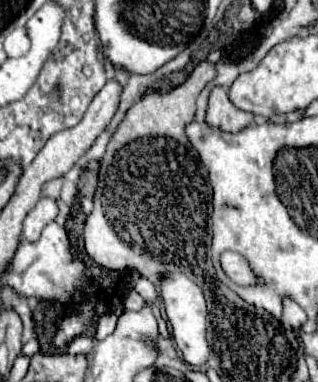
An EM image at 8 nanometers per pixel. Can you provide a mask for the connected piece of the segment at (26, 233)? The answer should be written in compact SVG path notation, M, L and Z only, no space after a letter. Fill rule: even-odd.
M42 196L38 200L38 204L28 212L26 220L24 220L24 228L22 228L22 236L28 242L36 242L40 238L42 228L52 222L58 216L58 204L54 198Z

